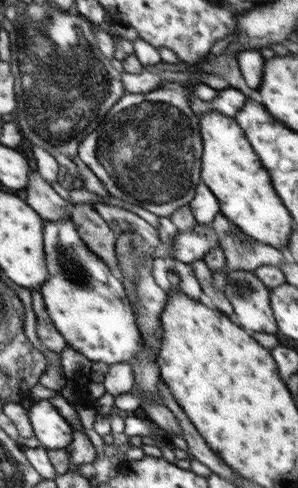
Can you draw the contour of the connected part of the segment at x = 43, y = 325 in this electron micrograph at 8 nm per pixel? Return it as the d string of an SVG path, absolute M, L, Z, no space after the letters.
M38 289L31 290L31 292L32 307L37 321L37 336L47 348L60 354L64 348L68 347L68 344L63 336L59 334L52 318L49 316L42 294Z

